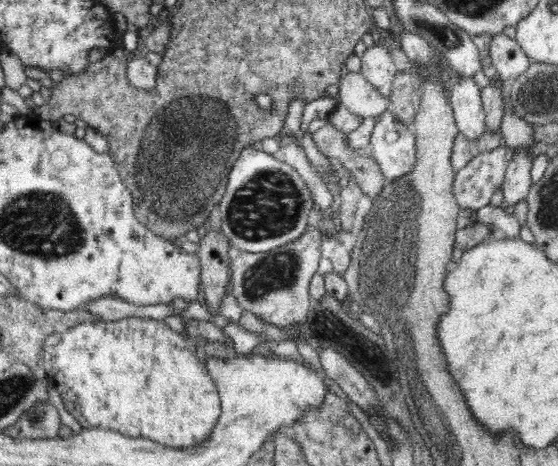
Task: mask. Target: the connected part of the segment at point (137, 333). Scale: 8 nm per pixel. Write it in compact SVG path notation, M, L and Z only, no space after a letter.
M121 318L121 320L109 321L100 320L93 323L79 323L70 330L62 328L59 333L51 333L46 336L42 343L42 350L39 354L43 356L43 368L51 378L55 390L59 392L61 400L69 414L81 424L83 429L107 429L120 432L128 437L146 438L158 442L169 448L193 448L201 442L205 442L221 414L220 396L215 382L208 373L207 367L195 355L194 341L185 332L176 332L165 323L165 321L153 320L152 318Z

